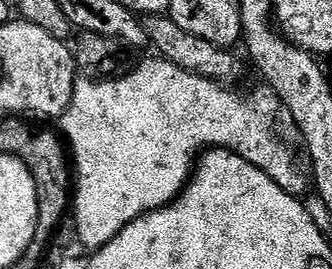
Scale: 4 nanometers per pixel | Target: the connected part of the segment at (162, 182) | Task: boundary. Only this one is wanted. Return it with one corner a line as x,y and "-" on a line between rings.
164,58
156,59
149,60
146,64
138,63
132,72
119,77
118,80
78,79
77,84
73,87
73,98
69,103
69,108
64,116
60,117
59,124
61,124
62,128
60,128
60,131
63,133
68,147
71,149
71,160
75,165
75,195
71,200
71,216
72,219
79,222
79,244
80,247
85,247
82,249
96,250
107,246
131,221
172,204
185,191
195,171
195,165
202,153
218,146
225,148
228,152
234,152
237,156
243,157
248,164
254,164
259,170
263,170
279,187
287,190
291,195
298,198
304,197
305,180
297,173
297,148
293,145
293,136
295,140
295,125
290,119
288,109
285,108
272,88
260,86
261,88
251,89
246,96
240,96
239,93
232,92
229,89
232,87
226,86
224,83
208,80
205,76
183,70

